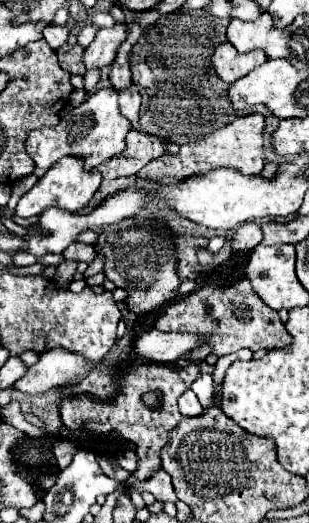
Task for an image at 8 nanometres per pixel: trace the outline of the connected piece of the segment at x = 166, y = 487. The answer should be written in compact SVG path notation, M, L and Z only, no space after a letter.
M160 468L158 472L154 472L148 480L138 480L134 482L130 488L130 492L150 492L156 496L156 500L160 502L176 502L176 494L174 494L174 488L172 488L172 482L170 482L170 476L164 468Z

